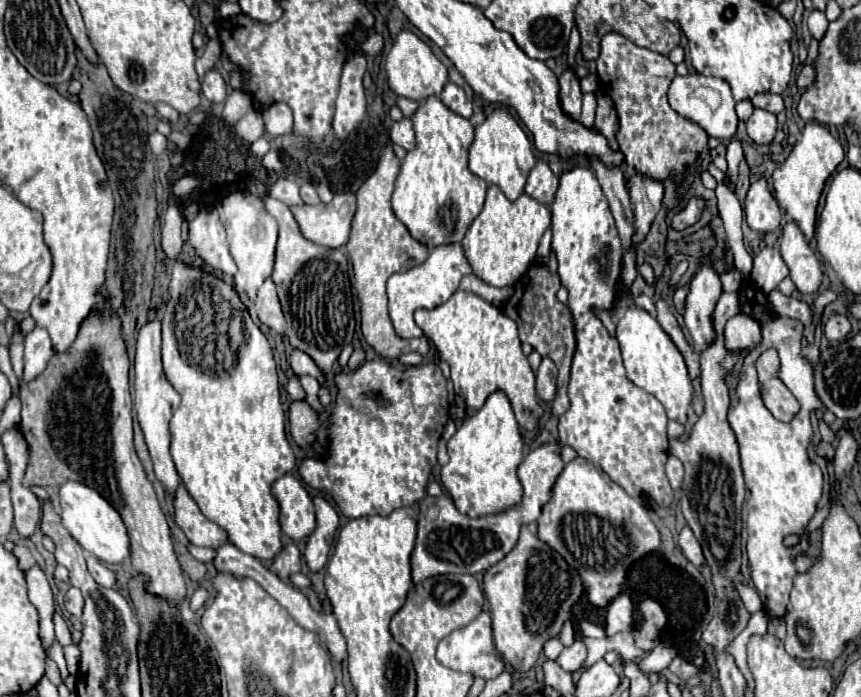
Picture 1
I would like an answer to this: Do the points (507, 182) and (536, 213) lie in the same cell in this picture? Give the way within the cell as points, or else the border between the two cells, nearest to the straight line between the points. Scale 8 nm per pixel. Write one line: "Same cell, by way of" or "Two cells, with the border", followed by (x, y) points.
Two cells, with the border (488, 184), (497, 185), (505, 194), (505, 197), (512, 202), (517, 201), (524, 192)

